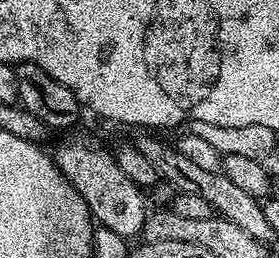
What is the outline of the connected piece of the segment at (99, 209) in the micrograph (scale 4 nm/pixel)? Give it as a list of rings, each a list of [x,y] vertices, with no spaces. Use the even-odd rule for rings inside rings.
[[[67,138],[53,150],[53,157],[65,180],[69,180],[81,200],[85,200],[92,219],[98,225],[128,240],[138,239],[142,235],[149,213],[148,195],[144,187],[133,184],[133,180],[129,180],[129,176],[117,168],[117,160],[110,149],[98,150],[93,143],[83,138]]]

